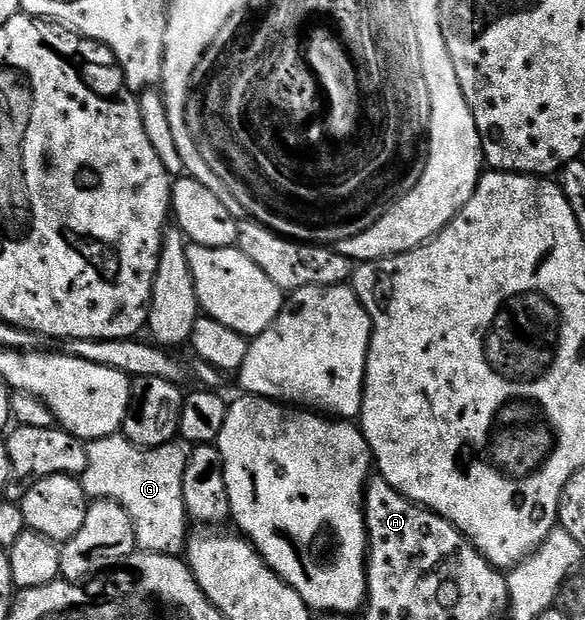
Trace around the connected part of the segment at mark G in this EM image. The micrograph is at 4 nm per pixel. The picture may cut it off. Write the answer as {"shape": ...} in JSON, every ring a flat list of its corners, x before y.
{"shape":[[121,433,107,438,95,438,87,445,88,464,86,471,80,475,80,481,87,499,111,498,119,502,132,516,134,540,139,551,147,554,181,555,188,541,188,515,184,504,184,468,187,451,178,444,168,446,137,446,127,440]]}

